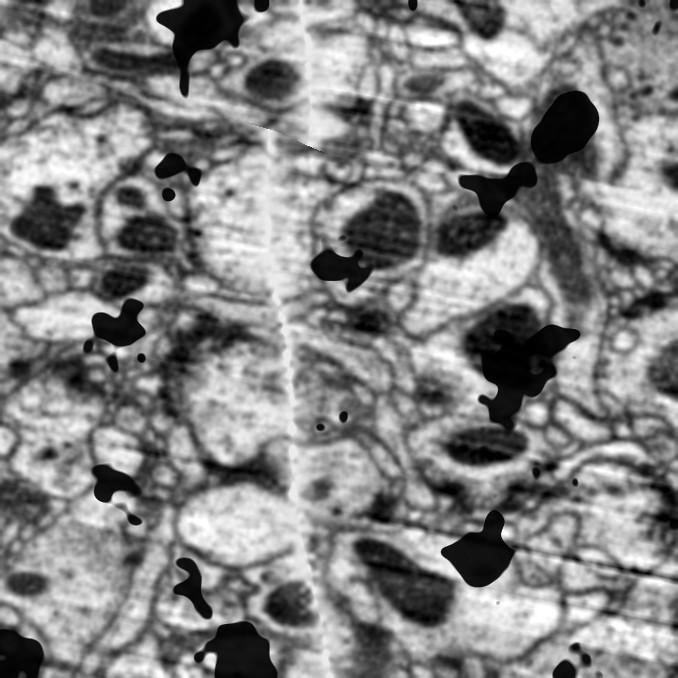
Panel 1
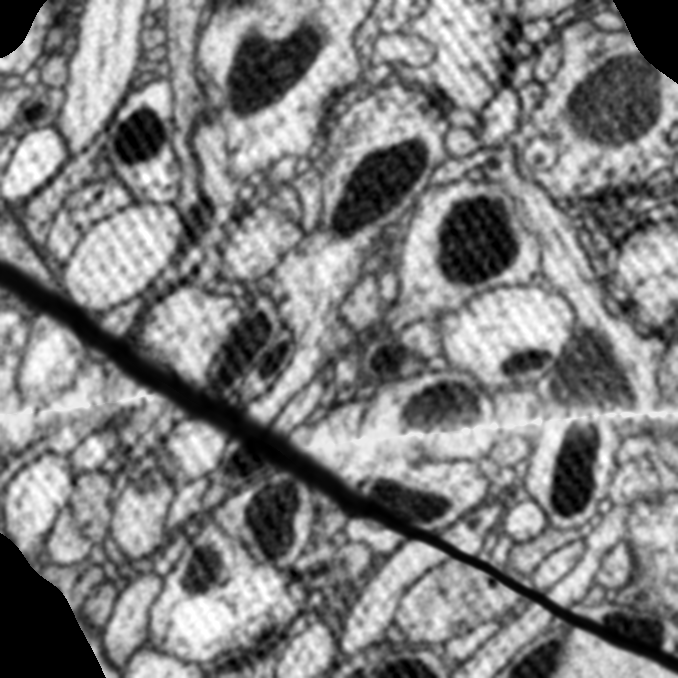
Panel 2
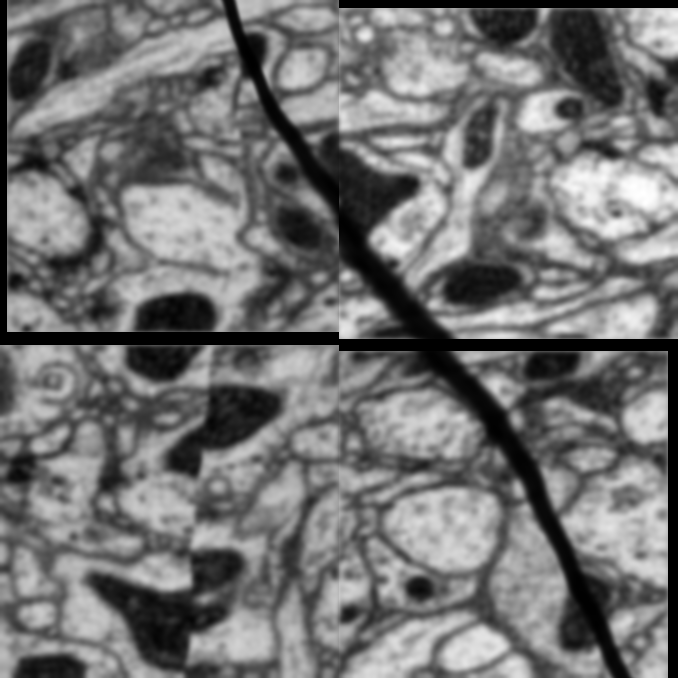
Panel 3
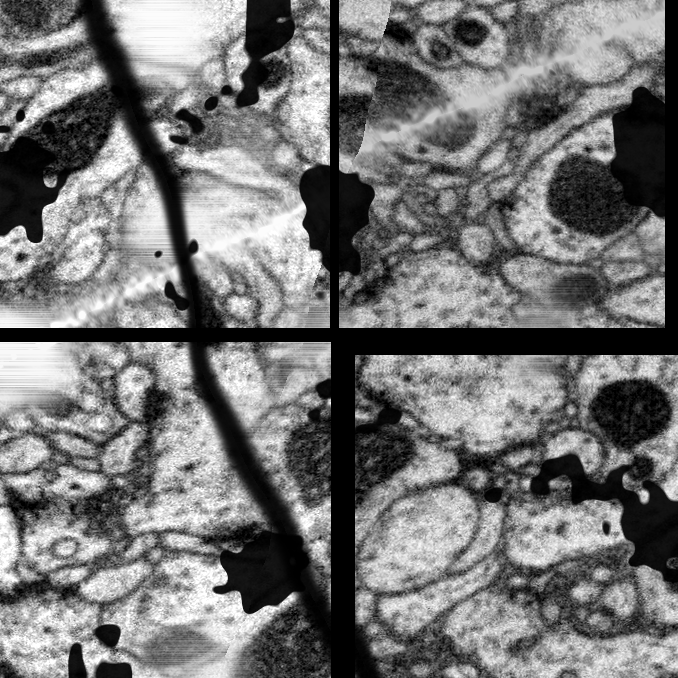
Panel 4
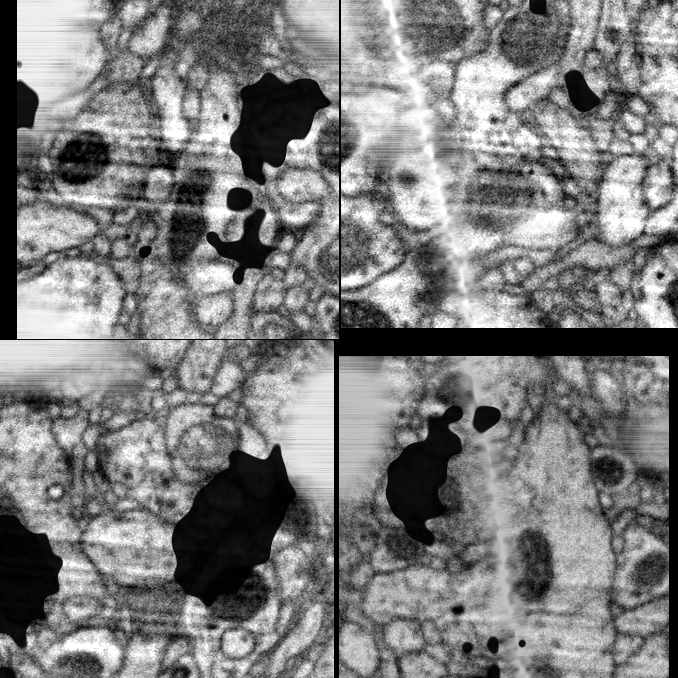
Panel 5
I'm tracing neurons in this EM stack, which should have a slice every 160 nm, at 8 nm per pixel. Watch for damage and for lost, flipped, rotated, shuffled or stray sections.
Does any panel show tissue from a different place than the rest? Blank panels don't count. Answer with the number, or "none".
5

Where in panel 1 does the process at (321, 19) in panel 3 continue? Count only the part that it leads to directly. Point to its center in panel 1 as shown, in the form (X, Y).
(454, 59)

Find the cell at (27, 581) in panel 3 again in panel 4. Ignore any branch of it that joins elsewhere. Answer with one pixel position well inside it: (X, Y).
(55, 511)

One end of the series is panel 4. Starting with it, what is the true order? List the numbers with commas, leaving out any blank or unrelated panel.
4, 1, 2, 3

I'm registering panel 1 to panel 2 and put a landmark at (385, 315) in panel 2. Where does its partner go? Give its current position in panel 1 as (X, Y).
(396, 337)

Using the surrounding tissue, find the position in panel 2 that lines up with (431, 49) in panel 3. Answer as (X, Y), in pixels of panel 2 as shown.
(442, 622)

